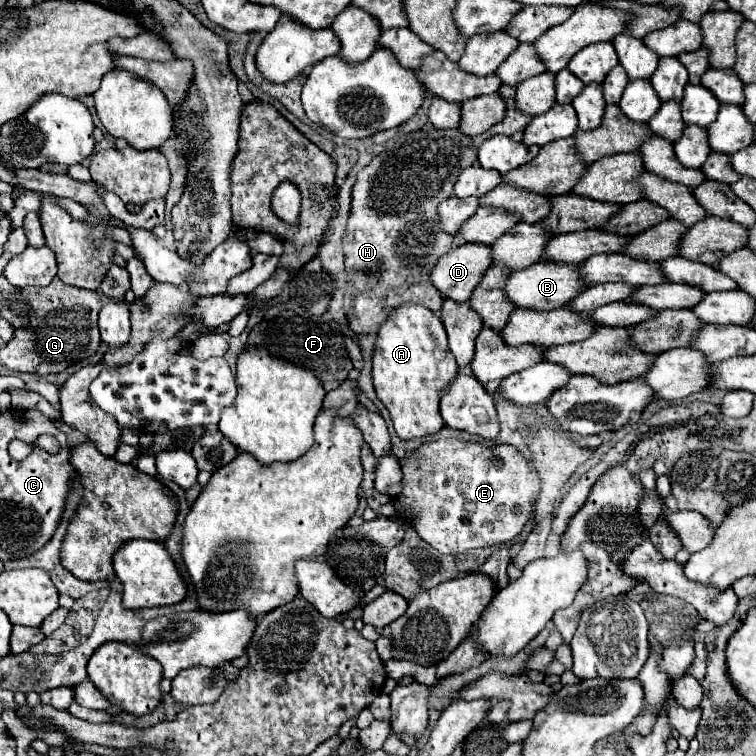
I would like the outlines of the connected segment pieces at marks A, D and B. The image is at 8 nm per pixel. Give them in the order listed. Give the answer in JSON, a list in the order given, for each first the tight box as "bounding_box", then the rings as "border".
[{"bounding_box":[373,302,455,440],"border":[[[403,302],[381,324],[373,350],[373,386],[377,398],[391,414],[395,432],[401,440],[435,434],[443,428],[439,414],[441,390],[455,378],[455,358],[447,346],[441,320],[419,302]]]},{"bounding_box":[429,244,487,304],"border":[[[463,244],[443,254],[429,272],[429,278],[443,298],[463,304],[487,268],[487,246]]]},{"bounding_box":[503,262,585,312],"border":[[[537,262],[531,264],[529,268],[509,274],[503,290],[515,308],[527,308],[539,312],[539,310],[561,308],[563,302],[575,298],[575,294],[579,294],[579,290],[585,290],[585,286],[579,286],[579,282],[575,282],[573,266],[547,266],[547,262]]]}]

